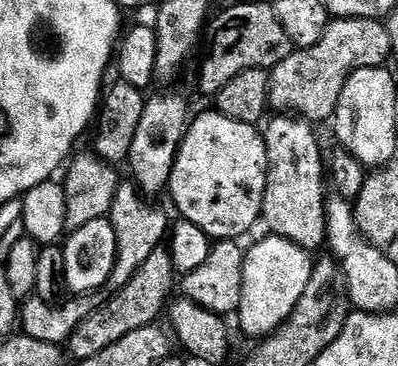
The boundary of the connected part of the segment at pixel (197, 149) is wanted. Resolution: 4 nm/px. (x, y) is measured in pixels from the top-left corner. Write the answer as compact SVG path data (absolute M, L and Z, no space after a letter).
M217 112L202 114L191 121L186 134L178 145L178 155L172 168L168 195L174 201L181 217L187 222L204 228L211 240L238 240L254 225L259 225L262 217L262 201L266 186L266 140L258 126L249 126L240 120L228 120L228 116Z

